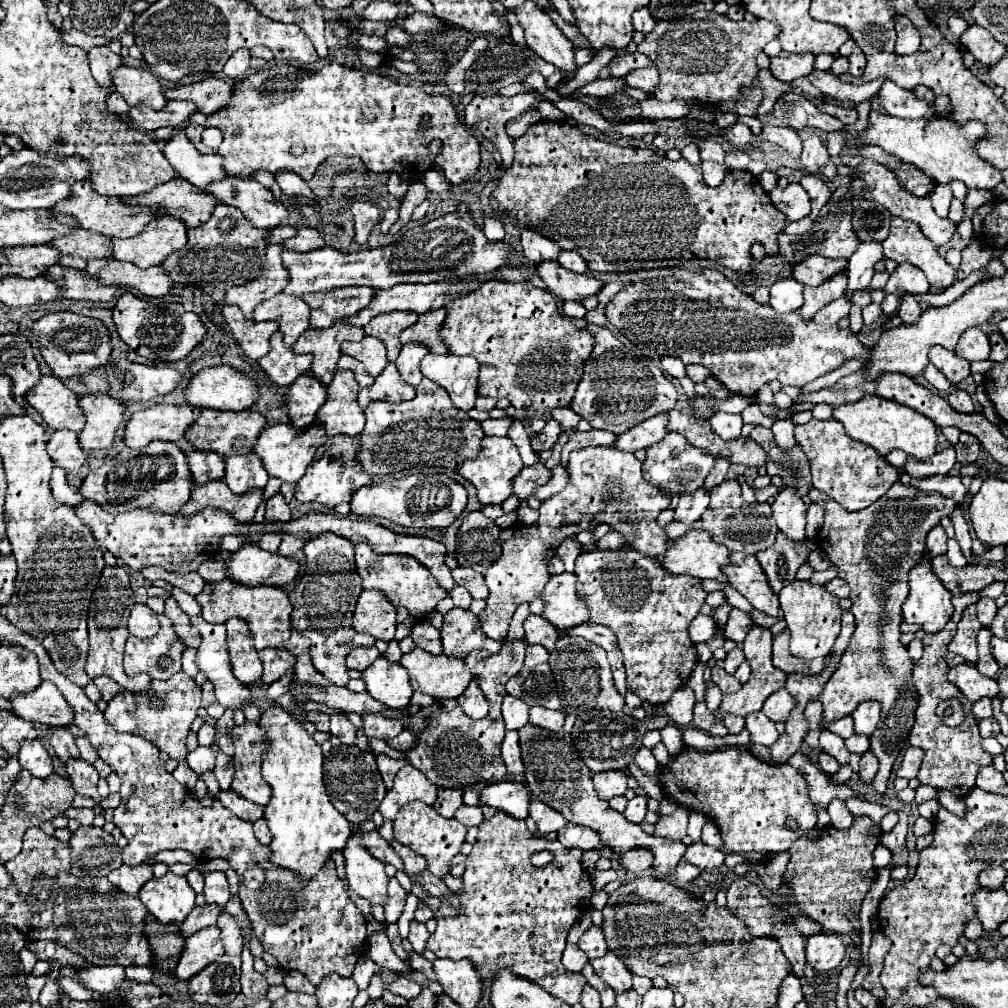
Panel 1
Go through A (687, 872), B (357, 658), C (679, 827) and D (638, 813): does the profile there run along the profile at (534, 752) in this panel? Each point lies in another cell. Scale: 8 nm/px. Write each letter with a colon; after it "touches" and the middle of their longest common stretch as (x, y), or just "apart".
A: touches (675, 869)
B: apart
C: touches (667, 838)
D: touches (629, 820)

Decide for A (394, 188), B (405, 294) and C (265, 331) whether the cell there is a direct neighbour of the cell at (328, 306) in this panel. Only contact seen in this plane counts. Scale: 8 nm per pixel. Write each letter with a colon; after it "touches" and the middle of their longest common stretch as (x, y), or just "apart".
A: apart
B: touches (362, 308)
C: apart

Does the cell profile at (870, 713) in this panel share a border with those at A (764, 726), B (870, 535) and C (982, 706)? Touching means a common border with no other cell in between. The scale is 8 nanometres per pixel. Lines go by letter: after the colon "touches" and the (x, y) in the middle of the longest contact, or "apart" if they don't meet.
A: apart
B: touches (879, 712)
C: apart

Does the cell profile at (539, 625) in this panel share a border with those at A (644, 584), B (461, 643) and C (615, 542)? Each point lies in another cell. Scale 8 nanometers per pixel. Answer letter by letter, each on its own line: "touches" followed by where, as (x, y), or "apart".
A: apart
B: apart
C: apart

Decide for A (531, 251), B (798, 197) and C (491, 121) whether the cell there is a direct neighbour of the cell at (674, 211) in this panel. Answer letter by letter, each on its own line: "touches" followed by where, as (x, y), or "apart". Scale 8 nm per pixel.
A: touches (543, 236)
B: touches (777, 208)
C: touches (513, 157)

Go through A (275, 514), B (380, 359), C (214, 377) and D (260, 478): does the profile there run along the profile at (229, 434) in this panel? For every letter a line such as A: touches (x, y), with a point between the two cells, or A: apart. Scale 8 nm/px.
A: apart
B: apart
C: touches (226, 410)
D: touches (238, 455)

